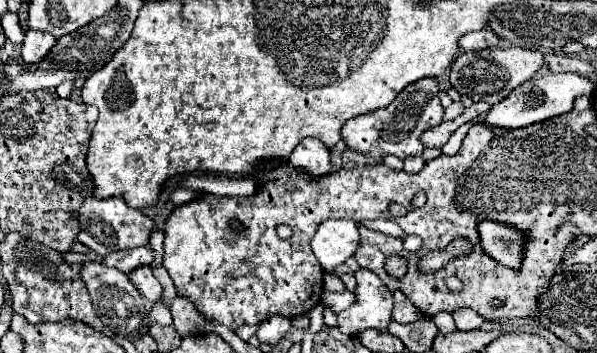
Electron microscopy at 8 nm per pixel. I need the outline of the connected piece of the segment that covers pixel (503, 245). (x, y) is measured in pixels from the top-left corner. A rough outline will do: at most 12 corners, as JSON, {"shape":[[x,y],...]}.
{"shape":[[480,221],[482,251],[504,267],[520,269],[520,229]]}

